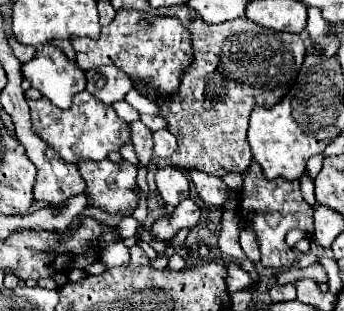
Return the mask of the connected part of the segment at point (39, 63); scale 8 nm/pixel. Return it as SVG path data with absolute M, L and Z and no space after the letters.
M51 43L43 45L31 61L21 65L21 75L59 109L69 109L73 95L85 89L85 73Z

